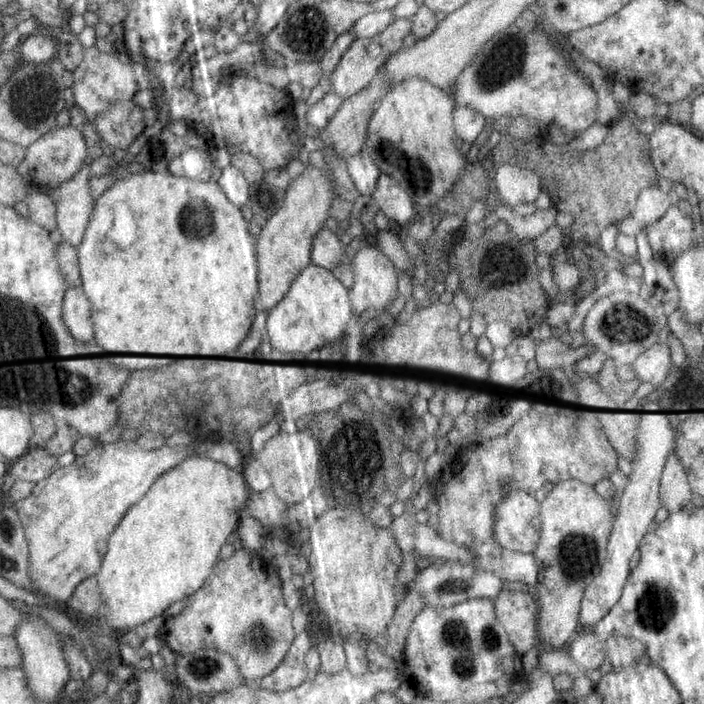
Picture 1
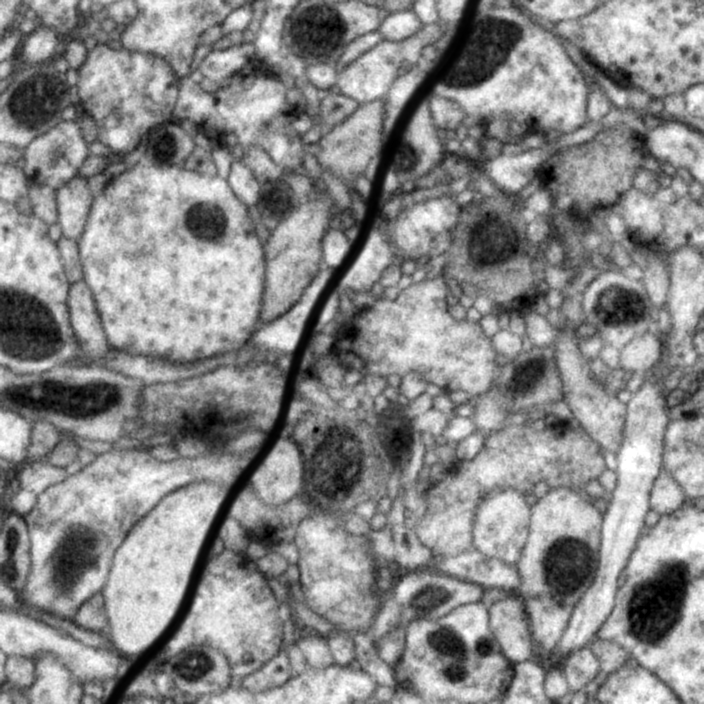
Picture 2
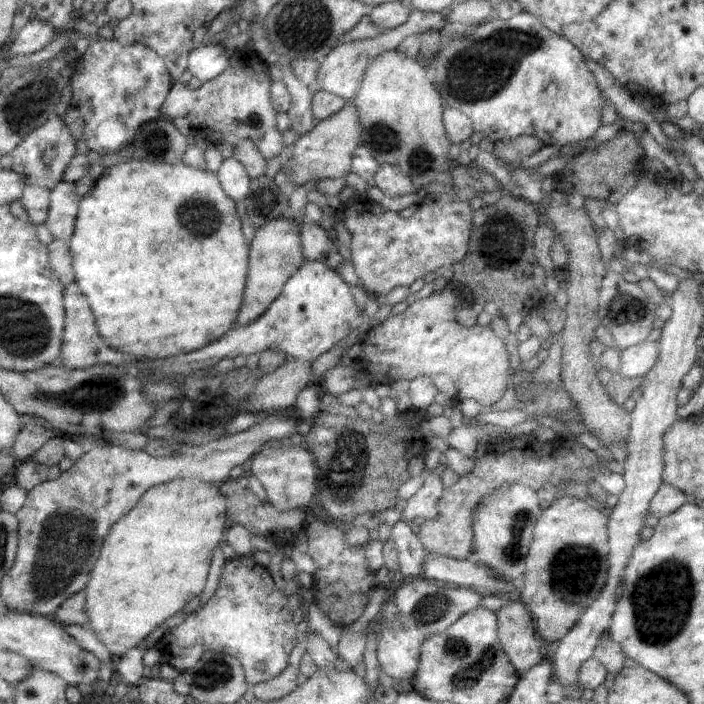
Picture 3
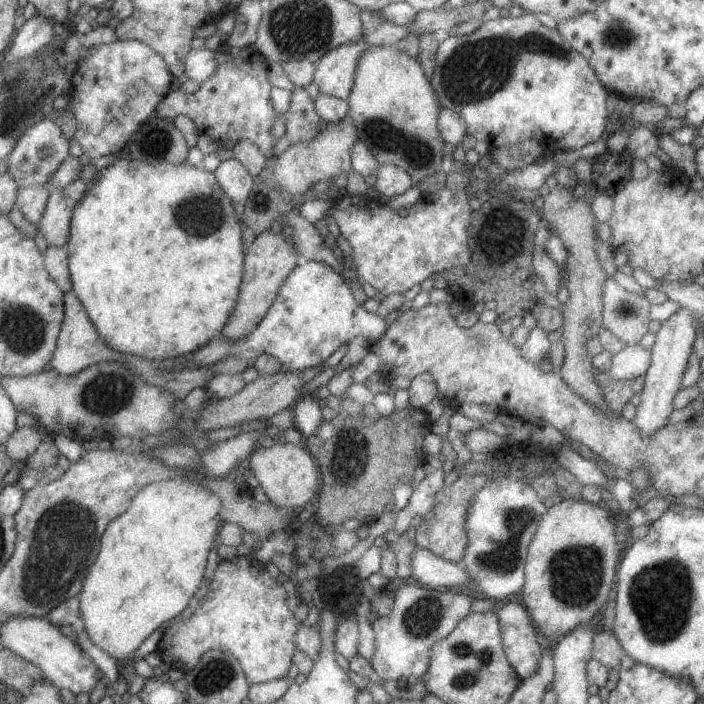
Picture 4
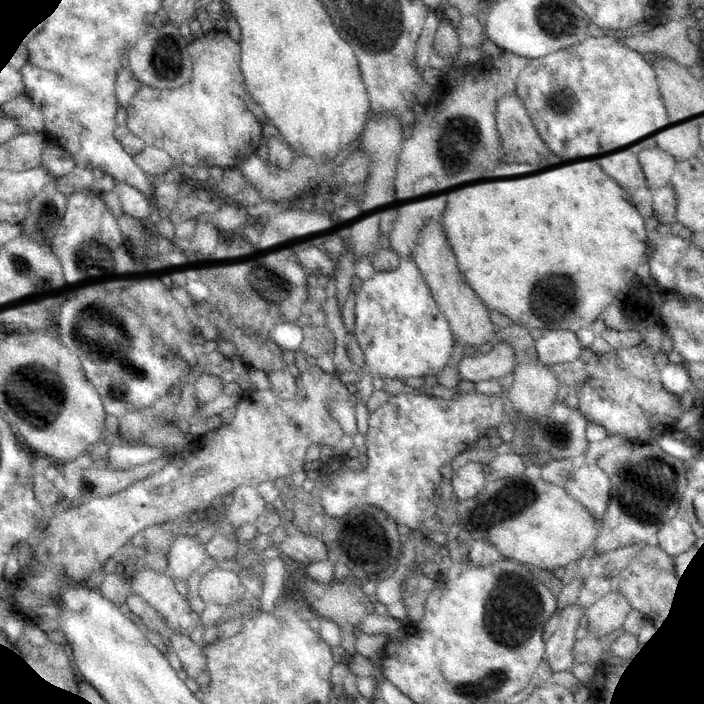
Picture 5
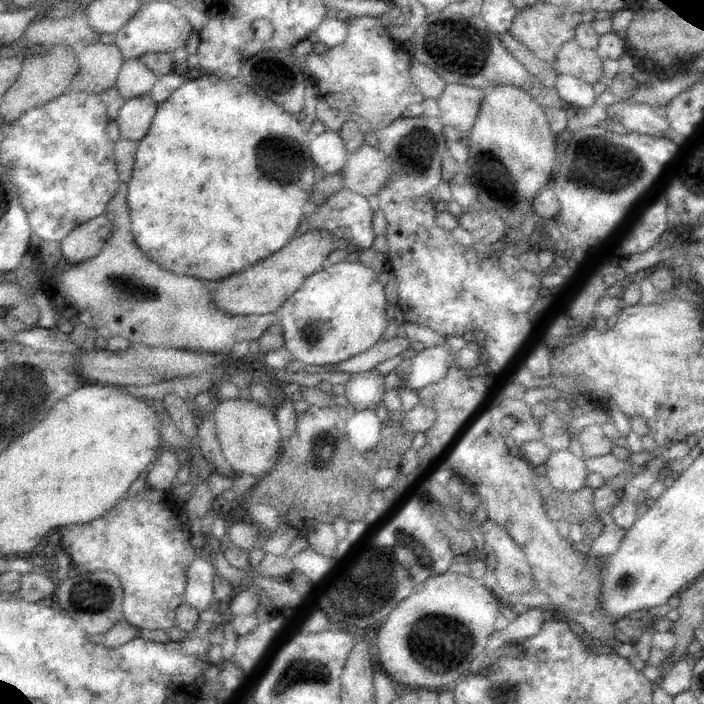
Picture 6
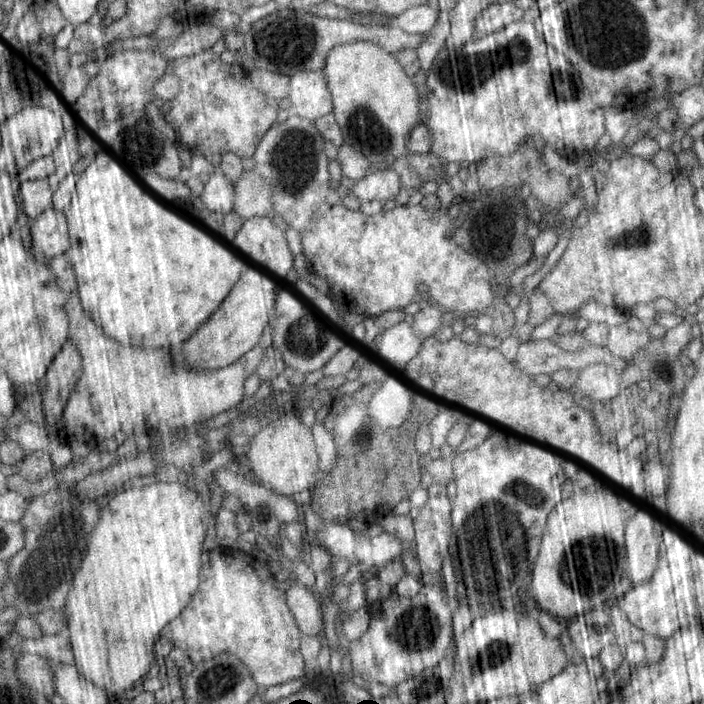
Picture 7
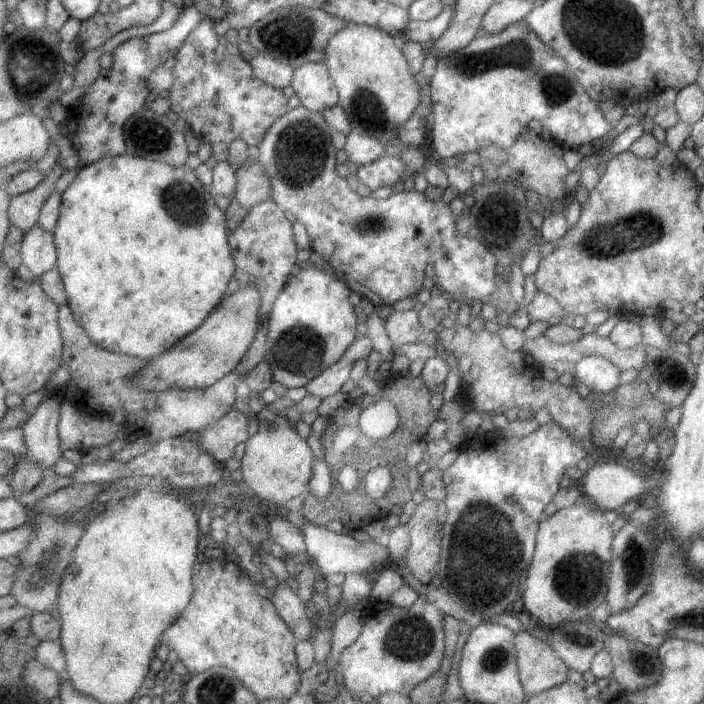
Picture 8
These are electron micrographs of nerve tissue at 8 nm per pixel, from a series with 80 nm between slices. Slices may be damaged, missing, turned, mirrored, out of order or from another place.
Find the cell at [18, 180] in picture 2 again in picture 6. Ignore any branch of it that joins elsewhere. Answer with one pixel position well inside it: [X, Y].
[100, 63]

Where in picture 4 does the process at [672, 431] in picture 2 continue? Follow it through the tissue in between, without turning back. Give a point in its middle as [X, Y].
[474, 365]

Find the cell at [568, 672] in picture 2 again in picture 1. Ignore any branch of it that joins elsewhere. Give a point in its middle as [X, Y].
[587, 648]

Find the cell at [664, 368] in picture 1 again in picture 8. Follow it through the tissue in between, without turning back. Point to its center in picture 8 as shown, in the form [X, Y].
[598, 374]

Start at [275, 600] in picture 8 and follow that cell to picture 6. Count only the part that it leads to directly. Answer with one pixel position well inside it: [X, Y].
[198, 595]

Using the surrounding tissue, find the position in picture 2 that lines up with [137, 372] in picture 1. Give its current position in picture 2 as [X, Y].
[145, 384]

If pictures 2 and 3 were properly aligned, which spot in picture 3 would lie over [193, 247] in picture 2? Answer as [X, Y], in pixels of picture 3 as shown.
[184, 242]

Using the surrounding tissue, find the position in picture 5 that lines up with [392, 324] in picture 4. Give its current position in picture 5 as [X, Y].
[350, 393]

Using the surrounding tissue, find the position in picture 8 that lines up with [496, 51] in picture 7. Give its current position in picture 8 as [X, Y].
[500, 46]

